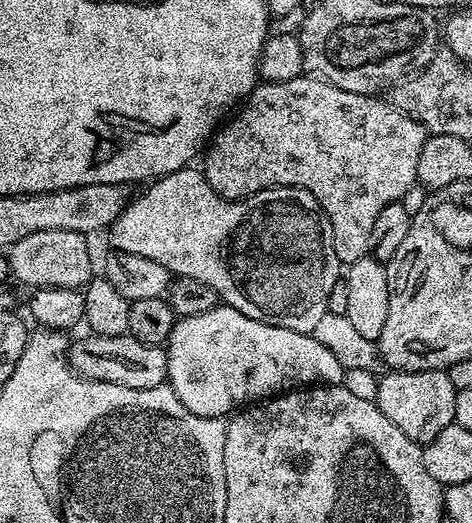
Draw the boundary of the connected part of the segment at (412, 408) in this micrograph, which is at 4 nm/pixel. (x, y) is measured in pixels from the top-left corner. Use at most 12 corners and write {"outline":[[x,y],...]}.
{"outline":[[389,370],[379,412],[412,442],[454,425],[456,388],[443,370]]}

